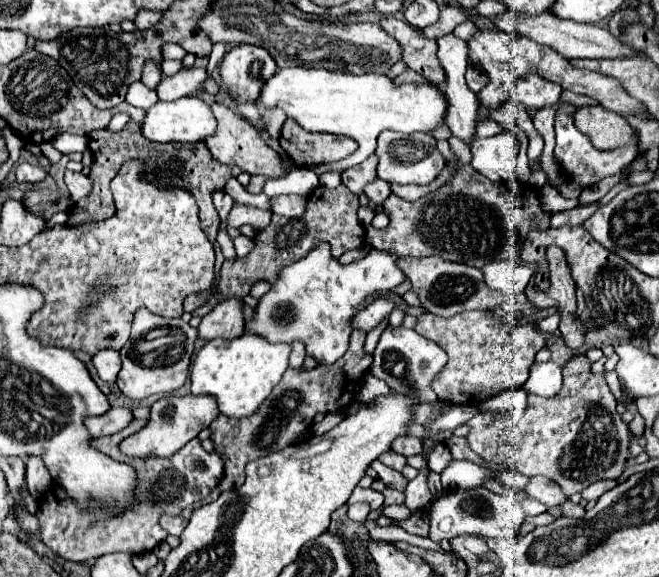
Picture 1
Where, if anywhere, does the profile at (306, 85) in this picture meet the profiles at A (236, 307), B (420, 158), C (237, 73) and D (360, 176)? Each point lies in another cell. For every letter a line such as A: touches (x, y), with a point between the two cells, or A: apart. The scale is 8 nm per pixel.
A: apart
B: touches (400, 133)
C: touches (264, 84)
D: touches (359, 163)

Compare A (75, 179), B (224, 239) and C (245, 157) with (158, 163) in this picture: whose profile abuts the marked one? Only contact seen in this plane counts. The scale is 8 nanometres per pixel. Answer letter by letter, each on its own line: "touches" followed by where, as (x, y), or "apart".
A: touches (90, 181)
B: touches (219, 245)
C: touches (219, 160)

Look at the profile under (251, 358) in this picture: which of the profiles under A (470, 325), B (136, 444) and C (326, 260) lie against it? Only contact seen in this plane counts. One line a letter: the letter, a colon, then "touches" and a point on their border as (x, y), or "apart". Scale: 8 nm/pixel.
A: apart
B: touches (213, 396)
C: touches (266, 338)

